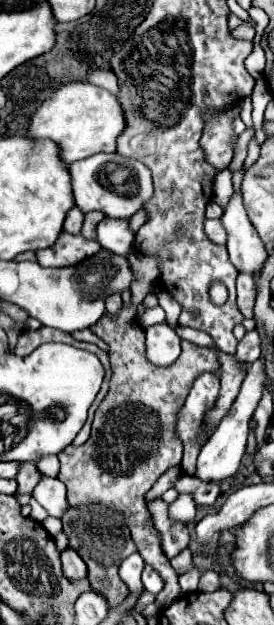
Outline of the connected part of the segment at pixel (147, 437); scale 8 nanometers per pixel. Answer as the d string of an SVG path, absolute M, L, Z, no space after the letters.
M132 251L128 261L136 277L130 287L132 307L124 305L114 319L110 315L102 315L102 319L92 327L92 331L110 347L110 389L94 413L94 429L90 439L80 447L70 445L57 455L60 462L57 478L66 485L68 503L72 507L102 503L126 515L126 525L132 531L132 541L136 543L138 553L166 581L166 587L156 595L156 605L162 609L174 603L182 595L182 589L178 585L176 571L162 551L160 533L152 525L148 527L150 513L146 509L144 495L166 469L180 465L182 449L174 435L176 411L184 405L196 377L206 371L216 373L220 363L214 347L198 347L190 341L184 341L182 355L170 367L154 369L146 363L144 329L136 321L136 307L160 277L160 269L156 257L138 255L138 251Z

